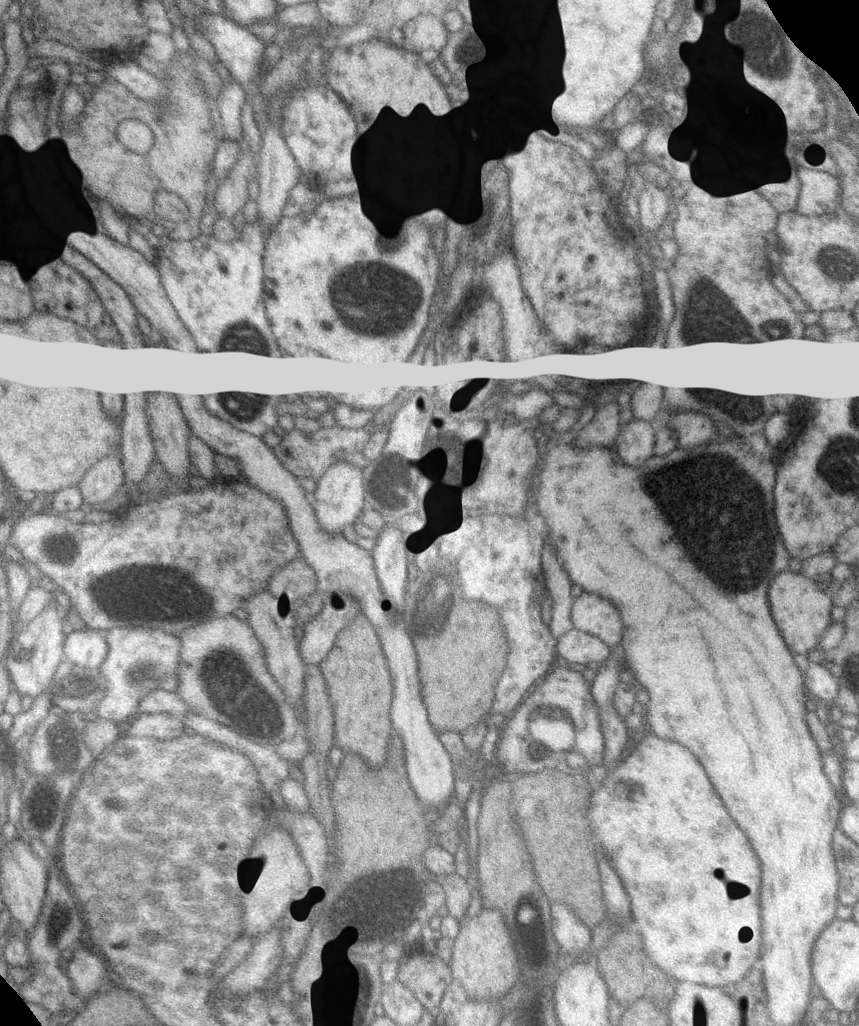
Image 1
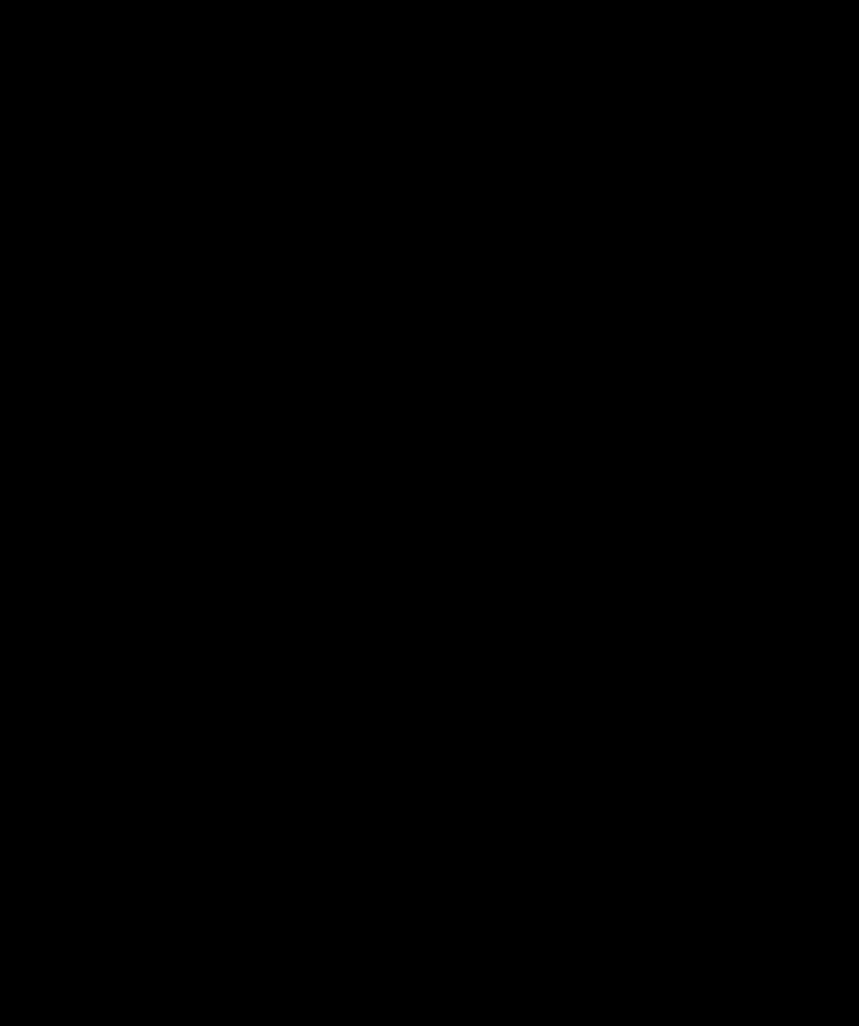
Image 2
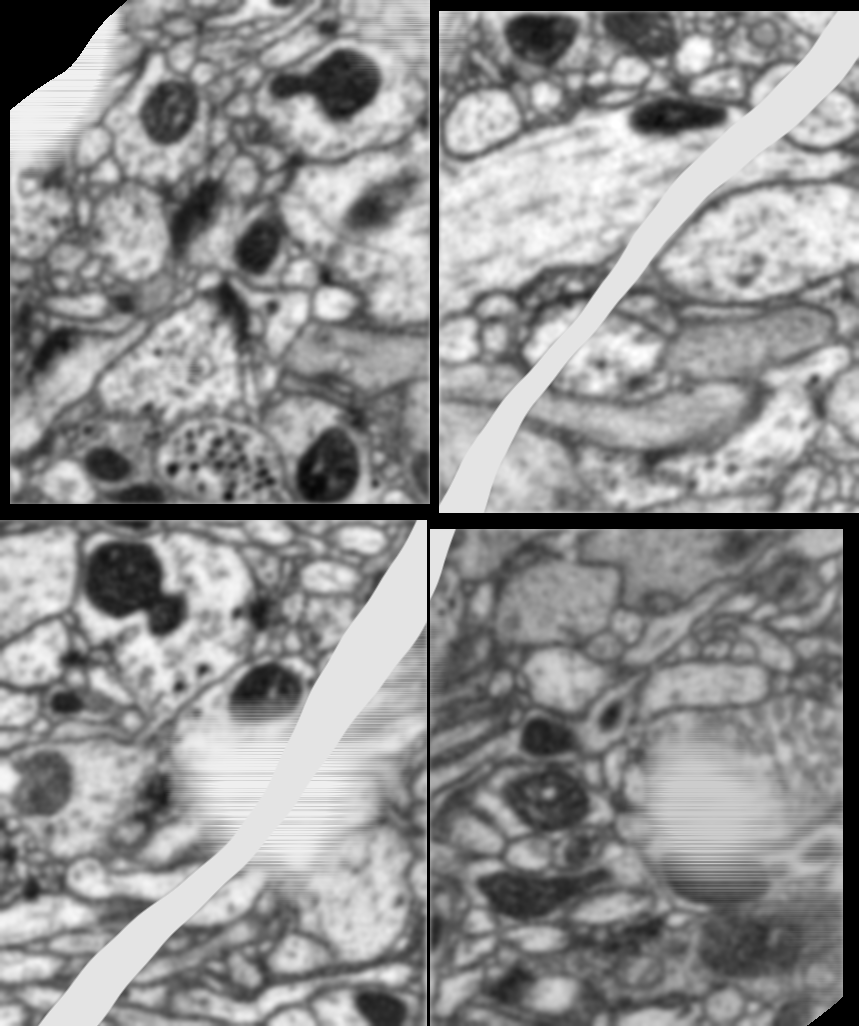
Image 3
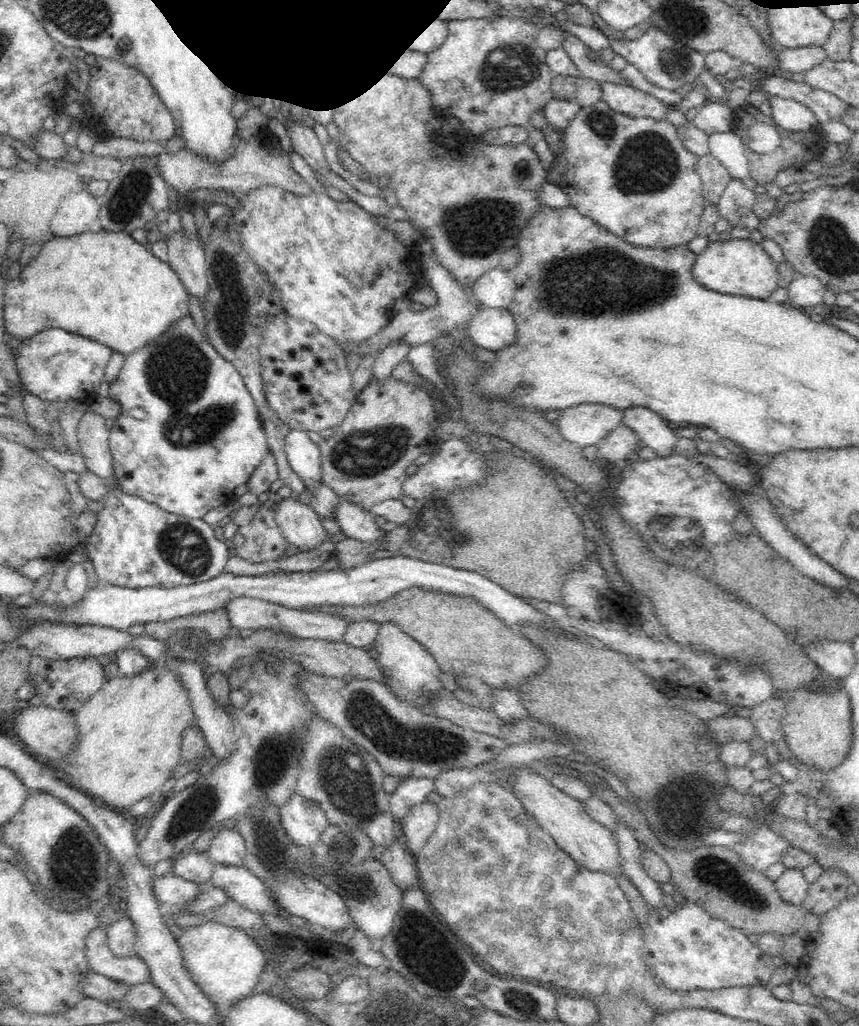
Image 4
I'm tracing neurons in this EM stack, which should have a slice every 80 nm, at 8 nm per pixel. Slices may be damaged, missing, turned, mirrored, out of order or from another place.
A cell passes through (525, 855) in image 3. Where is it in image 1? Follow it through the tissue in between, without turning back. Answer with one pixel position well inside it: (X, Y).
(89, 646)

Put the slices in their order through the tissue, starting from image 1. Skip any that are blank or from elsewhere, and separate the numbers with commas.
1, 4, 3

